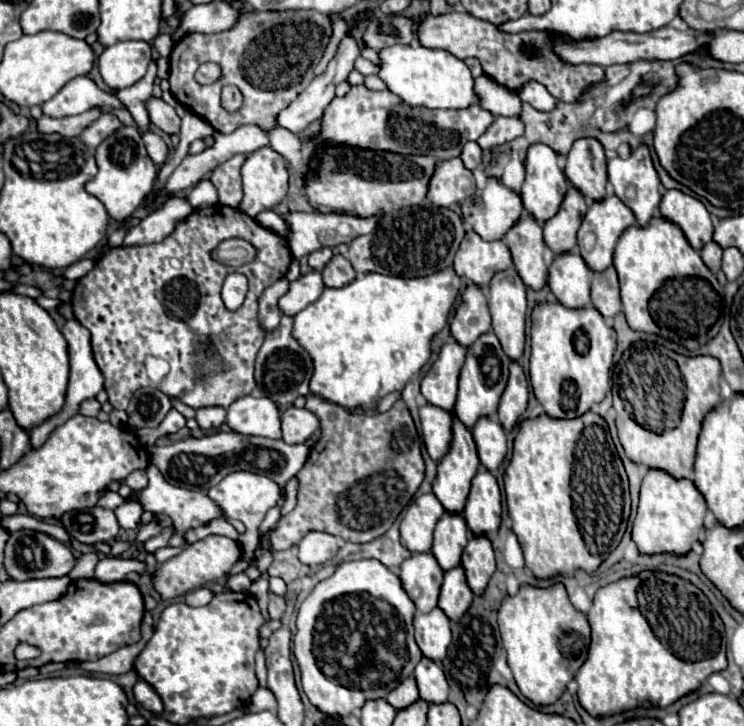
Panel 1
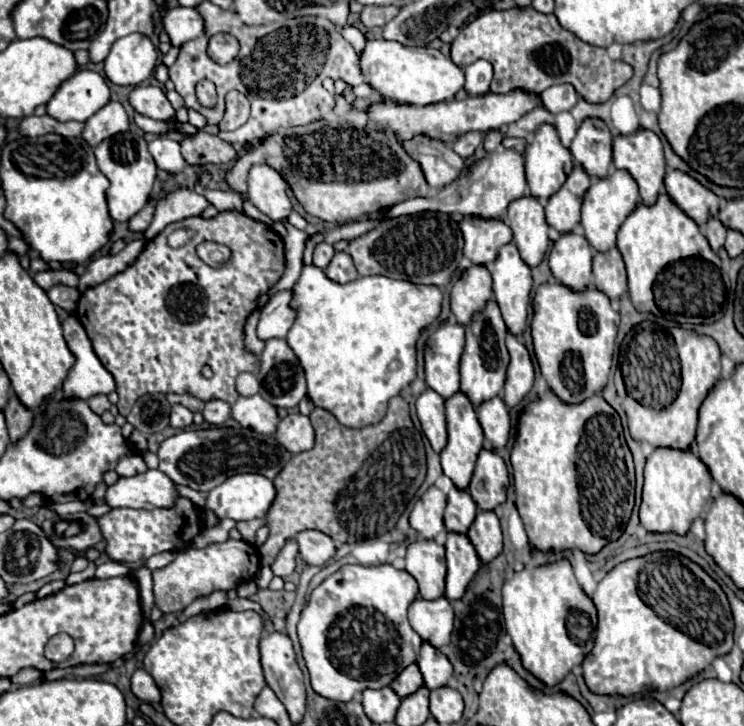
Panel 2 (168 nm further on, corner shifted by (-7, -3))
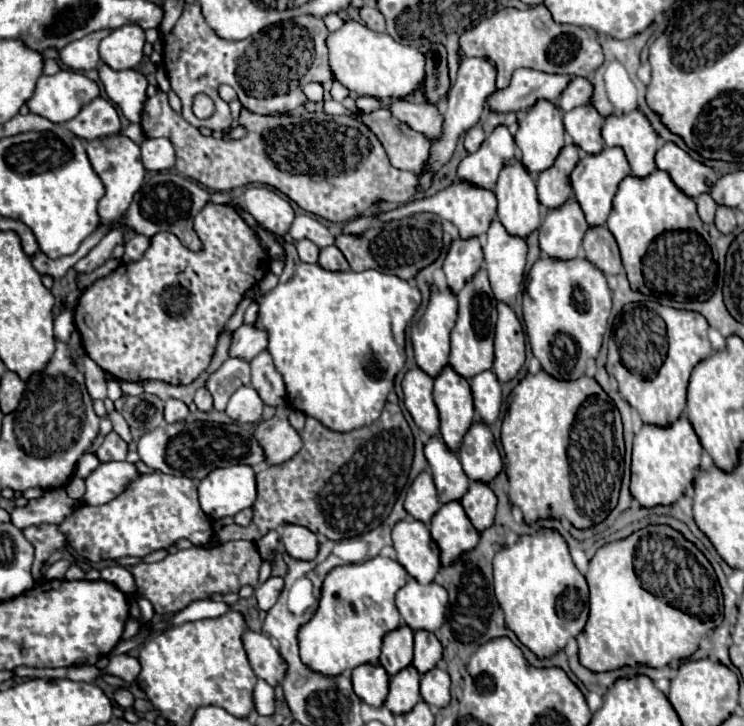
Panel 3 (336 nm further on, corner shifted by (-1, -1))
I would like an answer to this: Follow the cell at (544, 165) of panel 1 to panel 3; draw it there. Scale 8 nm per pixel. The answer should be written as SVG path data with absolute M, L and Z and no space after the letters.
M538 101L534 107L530 107L526 111L526 117L518 125L518 131L516 131L514 139L516 139L518 149L522 151L522 163L526 165L526 169L532 175L542 173L542 169L550 169L550 165L554 165L554 157L558 157L558 153L566 145L562 111L556 105L552 105L550 101Z

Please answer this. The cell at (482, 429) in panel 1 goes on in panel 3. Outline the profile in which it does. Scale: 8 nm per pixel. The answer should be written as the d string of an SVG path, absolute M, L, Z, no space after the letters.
M484 371L472 377L470 389L472 389L474 407L480 421L486 421L486 425L496 423L500 415L500 405L502 405L502 391L496 375L492 371Z

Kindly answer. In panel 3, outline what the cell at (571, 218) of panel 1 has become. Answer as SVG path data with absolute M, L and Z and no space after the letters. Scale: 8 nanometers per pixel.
M566 145L554 165L546 171L542 171L536 179L538 187L538 201L548 207L556 209L562 205L562 201L570 201L572 197L572 185L570 185L570 173L574 171L574 165L580 161L580 151L576 145Z

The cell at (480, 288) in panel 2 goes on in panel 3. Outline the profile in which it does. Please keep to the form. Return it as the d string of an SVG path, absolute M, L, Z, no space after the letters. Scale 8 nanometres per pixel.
M480 239L454 241L444 261L444 273L446 273L450 291L458 295L462 285L474 279L474 273L478 273L482 263L484 263L484 257L482 257Z

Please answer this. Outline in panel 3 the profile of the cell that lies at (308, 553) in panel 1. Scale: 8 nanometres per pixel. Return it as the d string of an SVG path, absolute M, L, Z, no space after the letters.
M284 525L280 529L280 537L290 557L302 559L302 561L316 559L318 537L310 529L300 527L300 525Z

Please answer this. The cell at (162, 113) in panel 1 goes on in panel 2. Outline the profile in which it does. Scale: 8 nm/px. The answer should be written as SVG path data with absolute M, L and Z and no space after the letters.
M156 85L134 87L128 95L128 101L134 107L134 111L140 115L146 115L146 117L158 119L158 121L174 119L174 107L166 99L164 91Z

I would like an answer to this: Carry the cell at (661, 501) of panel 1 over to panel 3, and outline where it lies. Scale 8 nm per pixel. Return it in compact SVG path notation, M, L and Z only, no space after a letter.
M678 419L670 427L644 425L642 431L634 437L632 451L632 483L630 493L642 507L674 505L694 483L694 477L700 469L702 445L688 419Z

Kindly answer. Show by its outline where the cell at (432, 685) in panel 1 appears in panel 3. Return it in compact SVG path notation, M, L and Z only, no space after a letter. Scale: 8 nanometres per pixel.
M416 631L414 633L414 661L412 665L418 673L428 673L434 669L442 659L442 645L434 633Z

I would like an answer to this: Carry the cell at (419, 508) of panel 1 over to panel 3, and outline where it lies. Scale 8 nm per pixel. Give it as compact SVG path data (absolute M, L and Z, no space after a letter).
M424 471L416 477L412 487L408 489L404 509L408 511L410 517L414 517L416 521L422 521L424 525L428 525L432 521L434 513L438 513L440 501L438 501L436 487L434 487L430 473Z

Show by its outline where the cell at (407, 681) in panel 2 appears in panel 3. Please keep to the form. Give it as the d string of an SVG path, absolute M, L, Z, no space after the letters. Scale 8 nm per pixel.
M402 625L400 629L388 633L384 637L380 665L386 669L386 673L392 677L394 673L406 669L412 663L412 631Z

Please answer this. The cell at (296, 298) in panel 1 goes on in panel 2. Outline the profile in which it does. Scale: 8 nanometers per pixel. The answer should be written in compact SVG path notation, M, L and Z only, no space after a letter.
M290 291L276 293L268 305L264 305L260 313L260 321L256 327L256 335L262 341L268 341L272 337L284 337L292 327L292 311L288 311L288 299Z

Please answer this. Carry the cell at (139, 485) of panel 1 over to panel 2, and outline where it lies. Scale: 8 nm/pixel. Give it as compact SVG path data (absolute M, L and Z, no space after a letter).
M126 455L126 457L120 457L118 463L116 463L116 473L118 475L136 475L140 471L146 471L146 463L142 461L140 455Z

